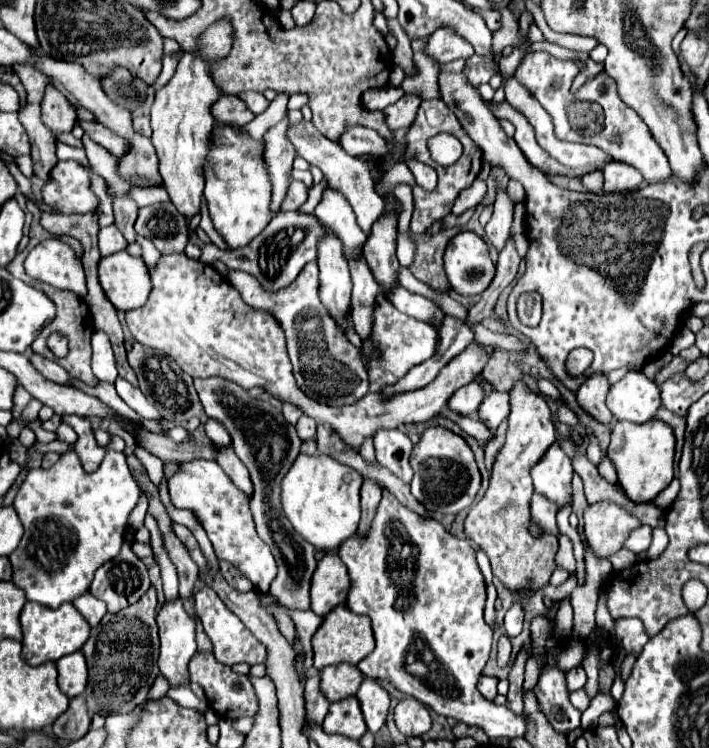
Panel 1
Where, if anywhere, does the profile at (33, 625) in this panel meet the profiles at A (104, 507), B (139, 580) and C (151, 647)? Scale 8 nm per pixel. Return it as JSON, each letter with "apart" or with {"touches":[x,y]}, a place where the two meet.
{"A":{"touches":[48,606]},"B":"apart","C":{"touches":[87,639]}}

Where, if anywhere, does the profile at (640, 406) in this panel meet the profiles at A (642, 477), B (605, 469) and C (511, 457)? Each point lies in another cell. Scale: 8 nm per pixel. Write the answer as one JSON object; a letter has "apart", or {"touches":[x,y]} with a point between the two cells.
{"A":{"touches":[634,422]},"B":"apart","C":"apart"}

